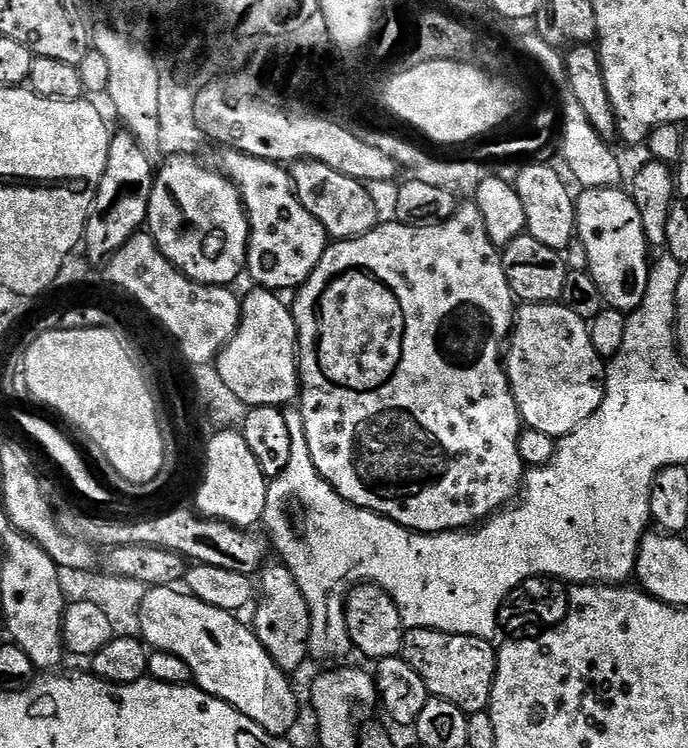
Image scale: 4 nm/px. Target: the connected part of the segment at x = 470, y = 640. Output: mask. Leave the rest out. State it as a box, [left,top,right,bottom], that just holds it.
[402,628,497,714]

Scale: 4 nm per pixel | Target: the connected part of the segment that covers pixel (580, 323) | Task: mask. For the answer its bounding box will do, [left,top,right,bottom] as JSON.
[506,304,605,438]

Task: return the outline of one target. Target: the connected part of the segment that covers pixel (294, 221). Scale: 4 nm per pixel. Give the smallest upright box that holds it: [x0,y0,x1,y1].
[219,151,330,290]

